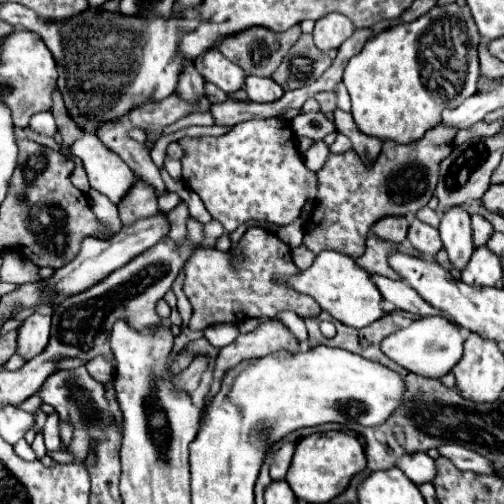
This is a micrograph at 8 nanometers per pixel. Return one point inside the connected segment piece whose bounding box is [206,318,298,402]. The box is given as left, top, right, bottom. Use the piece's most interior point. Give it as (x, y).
(271, 336)

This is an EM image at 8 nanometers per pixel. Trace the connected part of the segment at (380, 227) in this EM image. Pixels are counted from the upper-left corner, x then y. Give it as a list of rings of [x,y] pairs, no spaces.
[[[384,216],[380,218],[372,230],[384,238],[384,240],[392,240],[392,242],[402,242],[408,234],[408,218],[406,216]]]

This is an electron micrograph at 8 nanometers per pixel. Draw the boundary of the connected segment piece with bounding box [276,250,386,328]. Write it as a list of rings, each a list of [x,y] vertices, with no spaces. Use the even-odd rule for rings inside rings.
[[[334,250],[320,252],[314,258],[310,268],[300,270],[298,274],[292,274],[292,276],[278,278],[276,282],[294,288],[300,294],[312,296],[320,304],[322,310],[330,312],[332,318],[336,318],[352,328],[364,328],[386,314],[386,310],[382,310],[382,306],[380,306],[382,296],[370,282],[368,272],[362,270],[360,266],[356,266],[356,262],[350,256],[334,252]]]

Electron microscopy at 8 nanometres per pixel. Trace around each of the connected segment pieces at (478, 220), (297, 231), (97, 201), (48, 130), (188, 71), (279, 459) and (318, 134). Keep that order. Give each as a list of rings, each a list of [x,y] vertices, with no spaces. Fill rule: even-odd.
[[[472,214],[472,236],[474,236],[474,246],[480,246],[480,244],[486,244],[486,240],[490,238],[490,234],[494,232],[492,224],[488,224],[486,218],[478,216],[478,214]]]
[[[298,218],[292,226],[282,226],[276,232],[280,236],[280,240],[284,240],[290,248],[296,248],[302,244],[302,236],[304,236],[304,220]]]
[[[94,188],[88,192],[88,200],[90,200],[90,206],[92,206],[92,212],[104,220],[104,224],[110,226],[112,234],[116,234],[120,230],[120,220],[118,220],[118,210],[116,206],[100,192],[96,192]]]
[[[38,112],[30,118],[30,124],[28,128],[40,136],[50,136],[54,138],[54,134],[58,132],[56,128],[56,122],[54,122],[54,116],[50,112]]]
[[[184,62],[184,70],[180,74],[180,82],[178,82],[178,90],[180,96],[184,96],[186,100],[196,100],[200,96],[204,96],[204,78],[196,72],[192,62]]]
[[[286,442],[274,456],[274,462],[272,462],[272,468],[270,468],[270,476],[272,480],[284,480],[286,478],[286,472],[290,468],[290,462],[292,462],[292,456],[294,456],[294,444],[292,442]]]
[[[310,112],[310,114],[298,114],[292,120],[292,130],[296,136],[306,136],[316,140],[322,140],[326,134],[336,132],[336,124],[326,120],[322,112]]]

